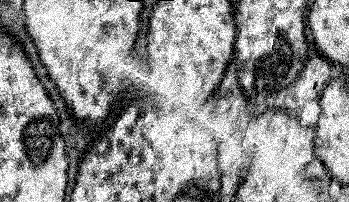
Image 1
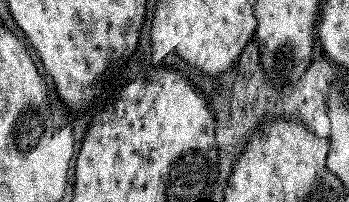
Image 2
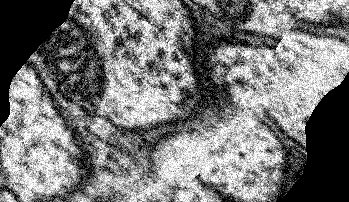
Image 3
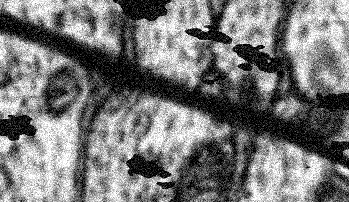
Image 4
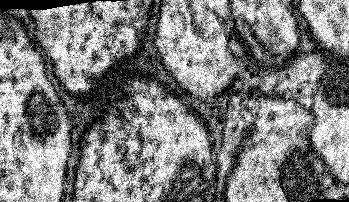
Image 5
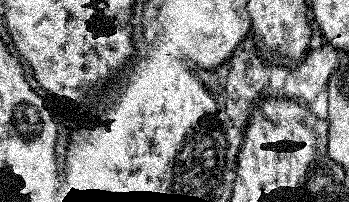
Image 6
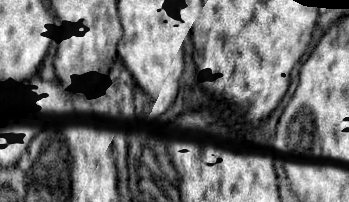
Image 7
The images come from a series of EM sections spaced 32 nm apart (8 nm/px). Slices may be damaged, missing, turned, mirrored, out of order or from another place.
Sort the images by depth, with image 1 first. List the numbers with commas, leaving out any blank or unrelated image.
1, 3, 2, 4, 6, 7, 5

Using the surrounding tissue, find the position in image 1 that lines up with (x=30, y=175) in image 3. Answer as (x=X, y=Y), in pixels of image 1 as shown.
(x=287, y=146)

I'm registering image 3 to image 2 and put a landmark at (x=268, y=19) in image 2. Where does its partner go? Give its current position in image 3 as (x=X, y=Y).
(x=197, y=193)

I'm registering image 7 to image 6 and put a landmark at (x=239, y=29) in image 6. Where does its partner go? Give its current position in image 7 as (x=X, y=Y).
(x=129, y=53)

